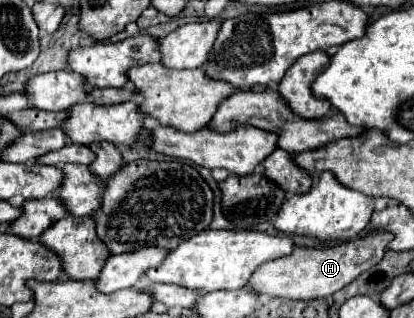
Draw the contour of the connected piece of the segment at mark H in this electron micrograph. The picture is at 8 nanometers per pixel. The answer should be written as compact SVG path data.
M377 232L363 238L341 242L337 246L325 246L325 248L297 246L289 258L279 258L261 264L255 270L253 278L249 280L249 288L257 290L259 294L271 294L285 300L313 300L329 296L347 286L349 282L353 282L359 274L363 274L377 262L381 262L387 244L391 240L393 240L391 232Z

